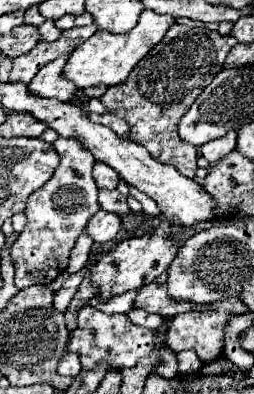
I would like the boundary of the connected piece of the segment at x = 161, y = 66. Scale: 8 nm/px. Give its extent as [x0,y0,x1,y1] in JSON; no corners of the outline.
[101,23,237,179]

